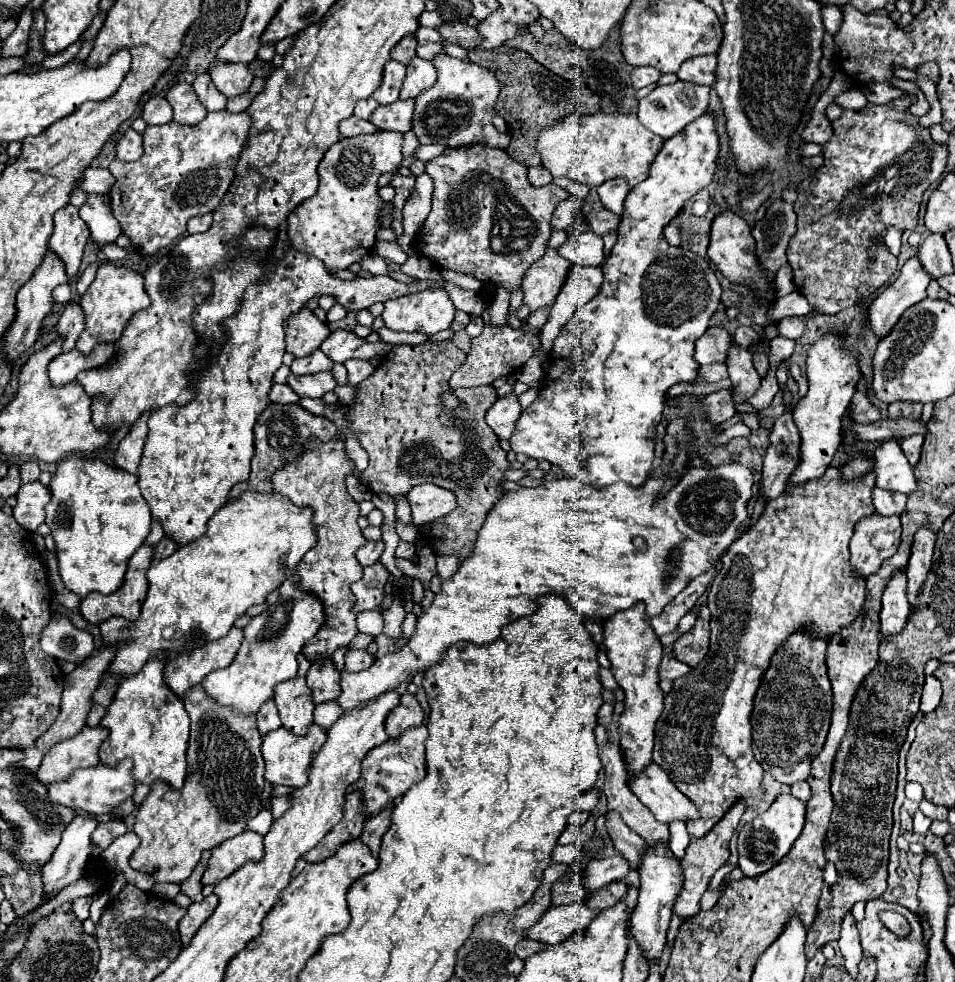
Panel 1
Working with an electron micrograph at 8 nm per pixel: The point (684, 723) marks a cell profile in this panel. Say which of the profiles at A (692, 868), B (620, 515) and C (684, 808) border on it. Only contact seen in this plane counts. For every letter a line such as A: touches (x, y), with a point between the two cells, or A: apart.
A: touches (720, 819)
B: touches (732, 543)
C: touches (674, 783)

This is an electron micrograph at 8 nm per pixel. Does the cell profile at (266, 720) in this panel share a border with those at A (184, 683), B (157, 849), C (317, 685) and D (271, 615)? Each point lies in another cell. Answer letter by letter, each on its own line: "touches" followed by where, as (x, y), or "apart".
A: apart
B: touches (257, 726)
C: apart
D: touches (262, 704)

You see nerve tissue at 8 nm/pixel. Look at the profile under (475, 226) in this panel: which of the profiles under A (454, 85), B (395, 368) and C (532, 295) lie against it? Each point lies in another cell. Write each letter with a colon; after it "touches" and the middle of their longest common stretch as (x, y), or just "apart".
A: touches (476, 143)
B: apart
C: touches (531, 265)

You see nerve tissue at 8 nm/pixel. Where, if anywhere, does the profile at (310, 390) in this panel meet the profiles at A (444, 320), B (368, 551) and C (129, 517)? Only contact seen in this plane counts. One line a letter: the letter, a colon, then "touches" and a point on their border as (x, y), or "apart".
A: apart
B: apart
C: apart

